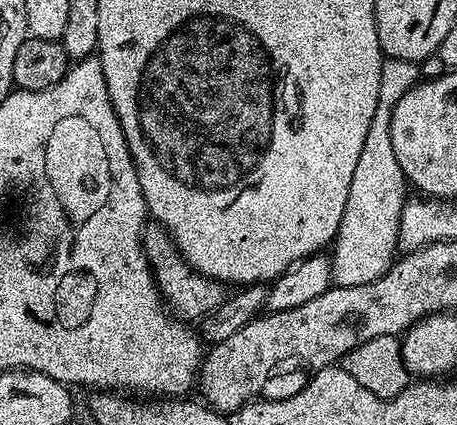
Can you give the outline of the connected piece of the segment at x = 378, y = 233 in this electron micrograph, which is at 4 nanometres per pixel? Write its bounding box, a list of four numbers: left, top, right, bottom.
[330,58,421,287]

